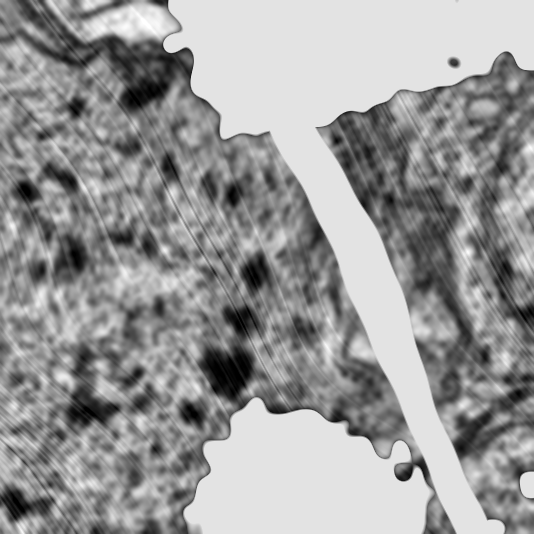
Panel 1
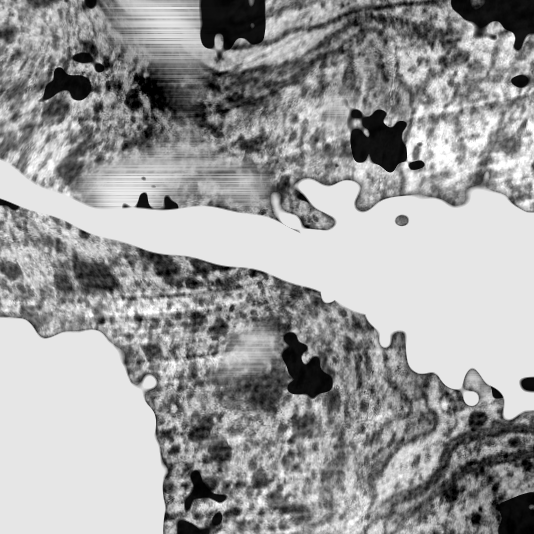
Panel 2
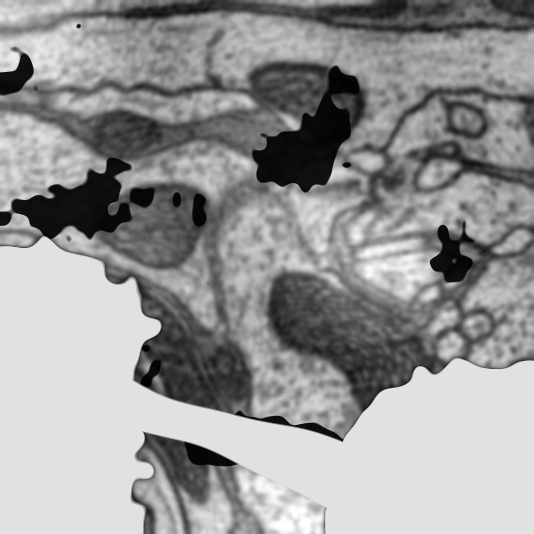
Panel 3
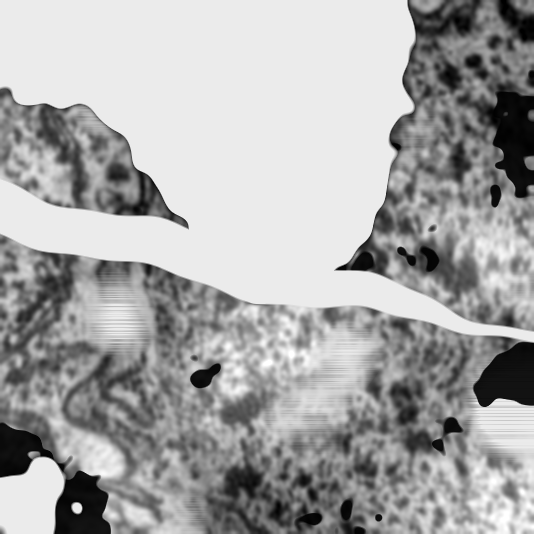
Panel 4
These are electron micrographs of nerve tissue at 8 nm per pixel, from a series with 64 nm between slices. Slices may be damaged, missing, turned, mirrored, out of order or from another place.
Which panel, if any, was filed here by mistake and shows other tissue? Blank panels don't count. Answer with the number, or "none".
3

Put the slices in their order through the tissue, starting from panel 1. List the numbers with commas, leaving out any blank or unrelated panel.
1, 2, 4

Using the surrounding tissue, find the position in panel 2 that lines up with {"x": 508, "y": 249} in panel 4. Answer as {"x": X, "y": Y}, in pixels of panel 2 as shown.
{"x": 18, "y": 261}

